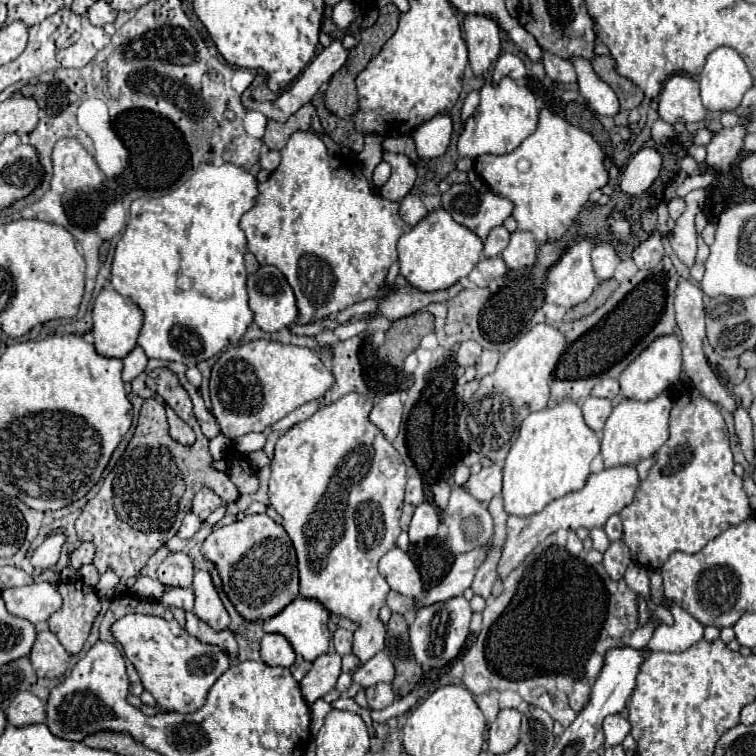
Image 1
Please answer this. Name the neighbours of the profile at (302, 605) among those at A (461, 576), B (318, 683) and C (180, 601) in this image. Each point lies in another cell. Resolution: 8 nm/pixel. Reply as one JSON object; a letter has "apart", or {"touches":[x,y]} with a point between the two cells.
{"A":"apart","B":{"touches":[322,655]},"C":"apart"}

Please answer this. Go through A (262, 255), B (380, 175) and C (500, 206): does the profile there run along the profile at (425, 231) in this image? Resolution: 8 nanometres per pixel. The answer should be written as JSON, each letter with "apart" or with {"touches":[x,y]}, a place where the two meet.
{"A":{"touches":[397,242]},"B":"apart","C":{"touches":[461,223]}}

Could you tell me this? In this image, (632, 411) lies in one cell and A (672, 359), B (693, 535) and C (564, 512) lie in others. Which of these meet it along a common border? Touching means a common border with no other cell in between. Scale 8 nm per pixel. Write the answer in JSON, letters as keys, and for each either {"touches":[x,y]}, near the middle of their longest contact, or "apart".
{"A":{"touches":[647,400]},"B":{"touches":[668,427]},"C":{"touches":[621,464]}}

